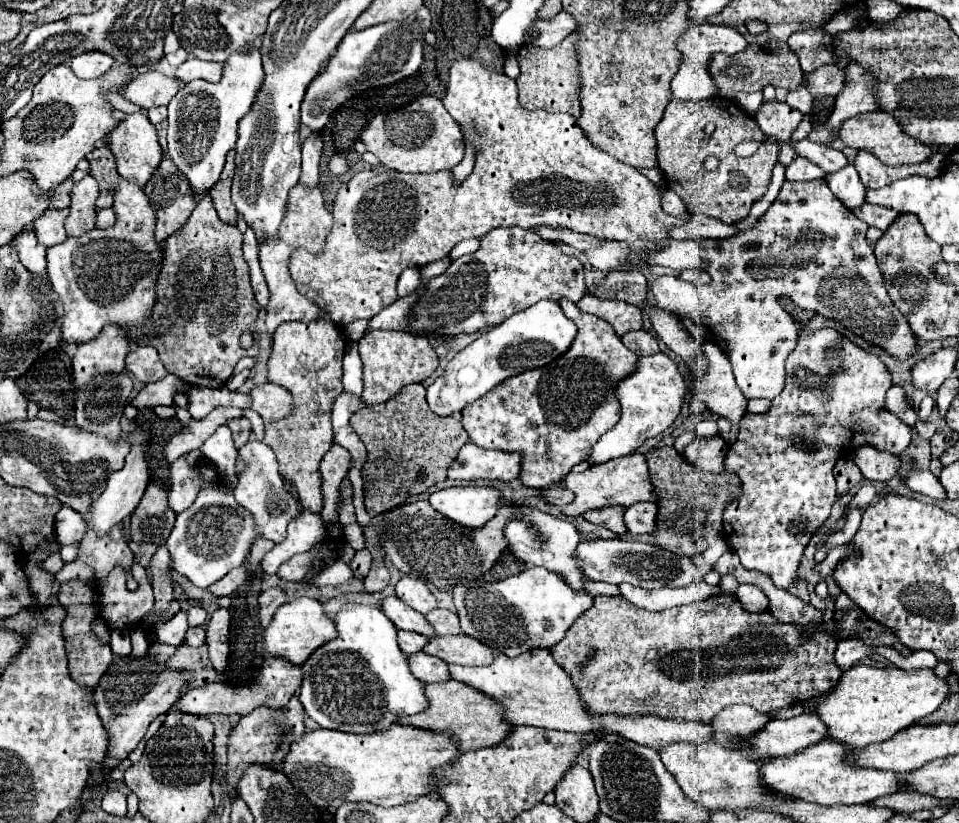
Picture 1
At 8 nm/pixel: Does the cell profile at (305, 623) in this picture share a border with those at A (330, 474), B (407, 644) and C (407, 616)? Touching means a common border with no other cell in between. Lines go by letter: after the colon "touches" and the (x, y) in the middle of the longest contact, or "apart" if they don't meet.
A: apart
B: apart
C: apart

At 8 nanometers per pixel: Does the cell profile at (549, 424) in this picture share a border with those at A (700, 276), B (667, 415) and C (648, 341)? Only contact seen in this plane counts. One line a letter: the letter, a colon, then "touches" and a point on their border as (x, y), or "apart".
A: apart
B: touches (617, 396)
C: touches (629, 348)

